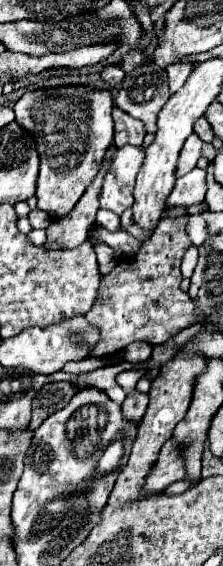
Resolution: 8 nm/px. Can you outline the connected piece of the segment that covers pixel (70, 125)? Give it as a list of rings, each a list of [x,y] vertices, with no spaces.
[[[60,86],[54,90],[28,90],[16,104],[16,122],[28,130],[40,154],[40,174],[36,184],[38,208],[52,218],[64,218],[96,178],[106,150],[112,146],[112,106],[110,90],[90,86]]]

